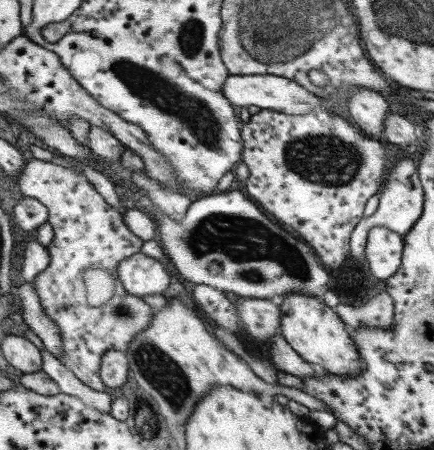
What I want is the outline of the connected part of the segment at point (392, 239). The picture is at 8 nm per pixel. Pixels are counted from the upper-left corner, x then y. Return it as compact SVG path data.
M376 226L369 233L365 256L374 277L387 281L399 273L403 264L405 238L384 226Z

